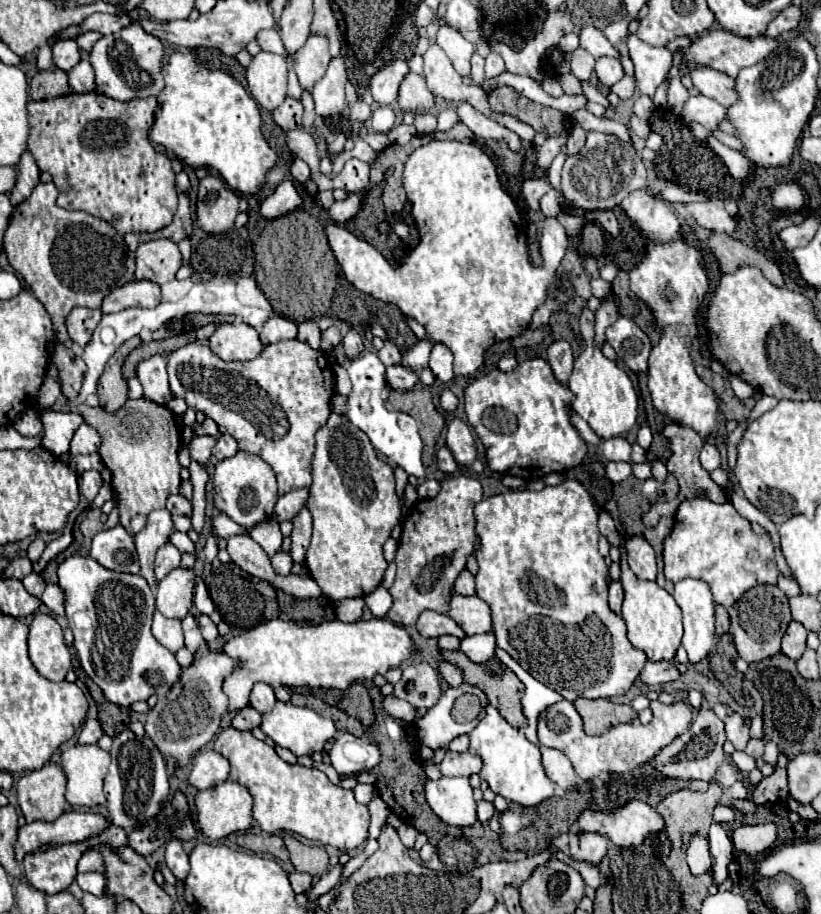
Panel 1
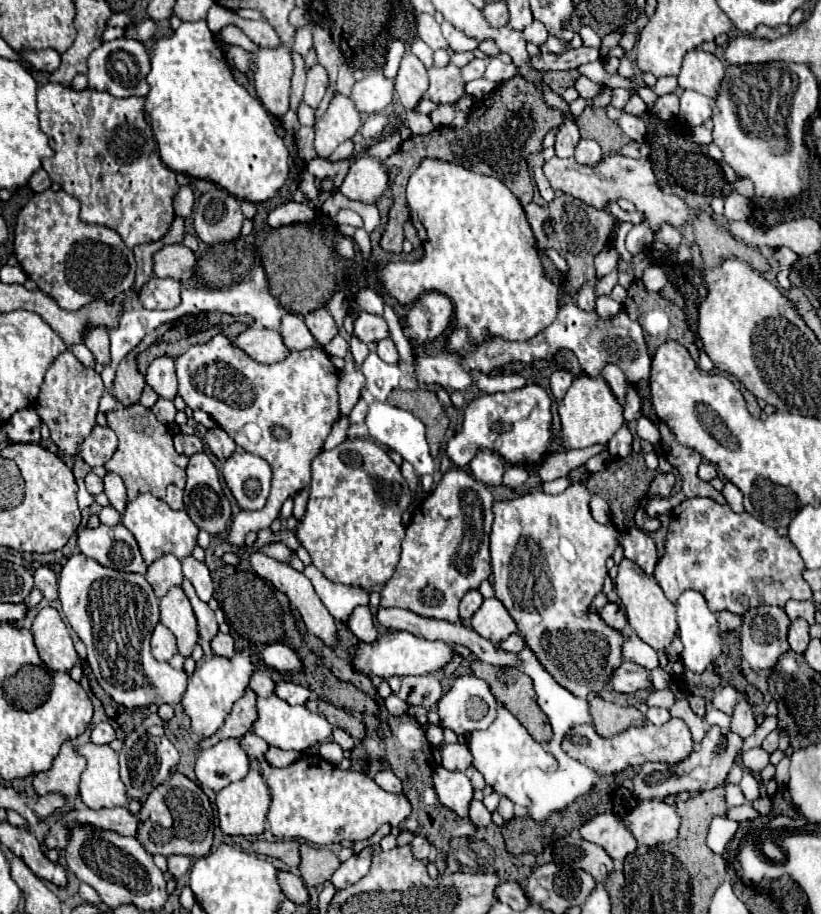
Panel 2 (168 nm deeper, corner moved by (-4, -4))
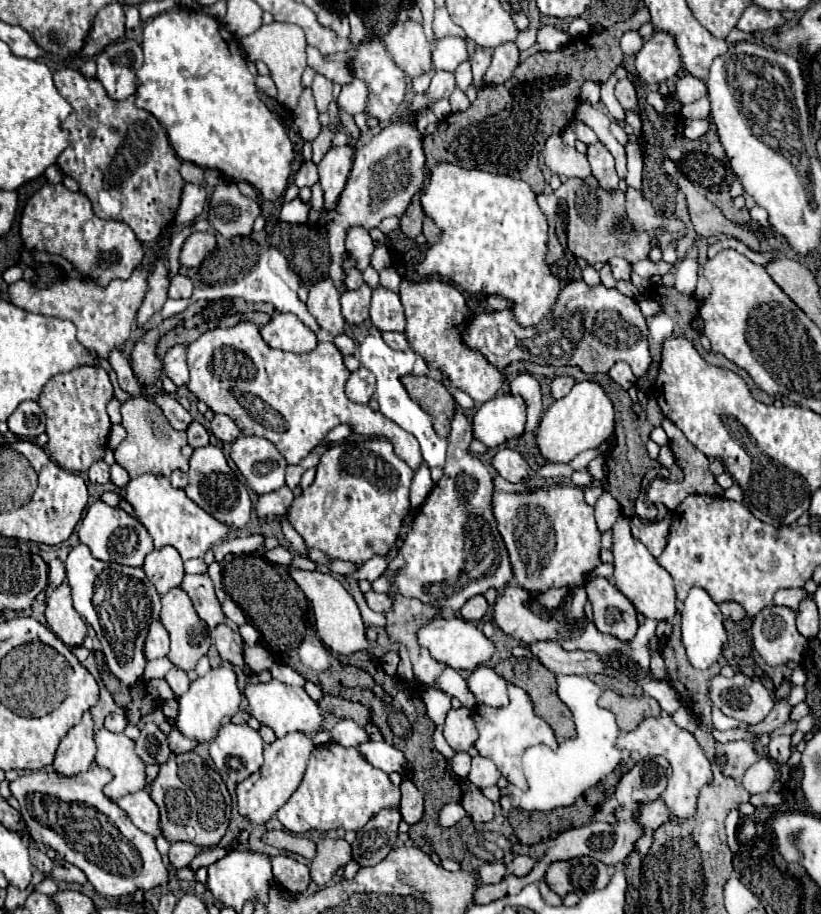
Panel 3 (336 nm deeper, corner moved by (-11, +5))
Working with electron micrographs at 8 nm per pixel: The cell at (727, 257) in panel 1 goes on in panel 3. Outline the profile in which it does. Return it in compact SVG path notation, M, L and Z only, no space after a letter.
M665 159L663 161L663 171L669 173L671 177L675 177L679 189L685 193L687 205L689 205L689 215L691 215L693 227L695 227L699 237L707 239L707 237L713 237L713 235L727 235L727 237L735 237L735 239L743 241L749 249L759 251L759 239L751 231L735 225L727 217L723 217L723 213L689 179L685 179L677 171L673 161Z

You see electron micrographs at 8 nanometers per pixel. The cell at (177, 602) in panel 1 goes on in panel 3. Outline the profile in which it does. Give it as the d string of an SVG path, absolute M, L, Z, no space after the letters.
M181 587L171 589L169 593L165 593L161 597L161 623L167 627L169 635L171 635L171 651L169 651L169 659L183 671L189 671L195 667L195 663L199 661L201 655L207 653L209 649L209 629L207 623L201 621L191 605L191 599L187 597L187 593Z

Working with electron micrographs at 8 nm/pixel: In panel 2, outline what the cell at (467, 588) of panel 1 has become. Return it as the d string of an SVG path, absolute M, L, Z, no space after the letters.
M470 590L464 598L462 598L462 602L460 602L460 618L462 620L470 620L472 616L474 616L474 612L482 606L482 594L478 592L478 590Z

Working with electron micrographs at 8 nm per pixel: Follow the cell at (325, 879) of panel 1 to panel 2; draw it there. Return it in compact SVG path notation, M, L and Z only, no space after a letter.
M366 846L366 848L362 848L358 854L352 854L346 862L342 862L340 864L340 868L334 872L334 876L332 876L332 884L334 886L344 886L344 888L348 888L350 884L354 884L354 882L358 882L362 876L366 876L368 874L368 870L370 870L370 864L372 864L372 852L374 852L374 848L372 846Z

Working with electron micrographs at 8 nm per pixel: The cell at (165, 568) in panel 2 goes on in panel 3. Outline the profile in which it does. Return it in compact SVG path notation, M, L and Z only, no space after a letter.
M163 547L149 553L145 557L143 571L147 573L149 581L157 587L159 595L165 595L173 587L179 587L185 577L183 561L175 547Z

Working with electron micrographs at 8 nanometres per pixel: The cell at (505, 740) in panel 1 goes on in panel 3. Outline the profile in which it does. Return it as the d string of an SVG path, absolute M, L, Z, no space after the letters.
M509 685L509 705L501 707L501 709L493 709L493 707L485 707L479 705L473 711L473 719L479 731L479 739L475 743L477 751L481 757L491 759L499 773L515 787L519 787L521 791L527 789L527 781L521 773L521 757L525 753L525 749L533 747L533 745L549 745L551 749L557 749L557 741L553 735L553 729L533 713L533 705L531 699L527 697L527 693L515 685Z

